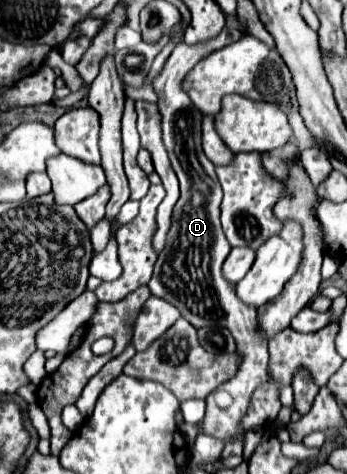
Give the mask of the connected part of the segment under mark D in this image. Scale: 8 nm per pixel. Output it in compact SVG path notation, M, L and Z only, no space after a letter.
M223 28L219 36L199 42L195 46L185 46L185 42L177 44L169 60L165 62L163 72L155 78L153 86L159 94L159 112L163 116L163 142L169 152L169 160L173 164L173 170L181 182L181 198L177 200L173 208L173 218L171 218L171 228L167 232L167 242L163 250L157 256L155 262L155 272L151 282L147 284L151 294L157 298L167 300L173 304L185 320L189 320L195 328L211 326L211 320L215 324L225 326L237 344L239 352L239 368L235 378L225 382L223 386L217 386L209 396L207 396L207 414L201 424L201 430L227 440L223 458L227 456L241 456L243 454L243 434L245 430L241 428L241 418L251 402L251 392L261 384L269 381L267 374L267 362L269 362L269 352L267 352L267 340L259 332L259 322L257 322L257 310L243 306L239 298L235 298L235 286L229 284L223 274L221 266L231 250L219 222L219 204L223 198L221 184L215 174L215 166L211 160L205 158L201 150L201 122L203 114L193 106L189 96L181 90L181 80L185 78L187 72L193 70L193 66L209 56L211 52L233 44L235 40L241 38L241 32L237 28Z

